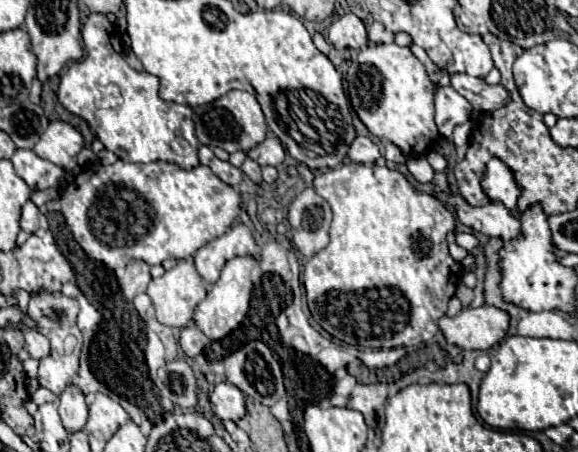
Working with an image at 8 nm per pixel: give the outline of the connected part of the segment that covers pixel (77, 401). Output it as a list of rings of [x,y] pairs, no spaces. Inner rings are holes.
[[[74,385],[66,387],[66,391],[60,395],[58,411],[62,417],[62,425],[68,433],[84,431],[84,425],[88,421],[88,405],[80,389],[76,389]]]

